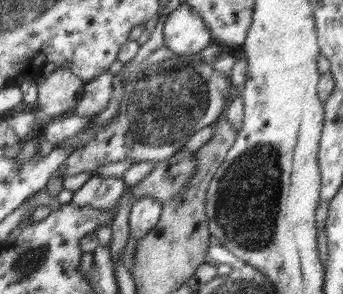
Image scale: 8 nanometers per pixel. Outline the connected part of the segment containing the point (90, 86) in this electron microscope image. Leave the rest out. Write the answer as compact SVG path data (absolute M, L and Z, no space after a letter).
M105 71L89 83L83 86L83 96L79 99L75 111L79 116L87 114L99 114L107 108L109 100L113 97L115 74Z

